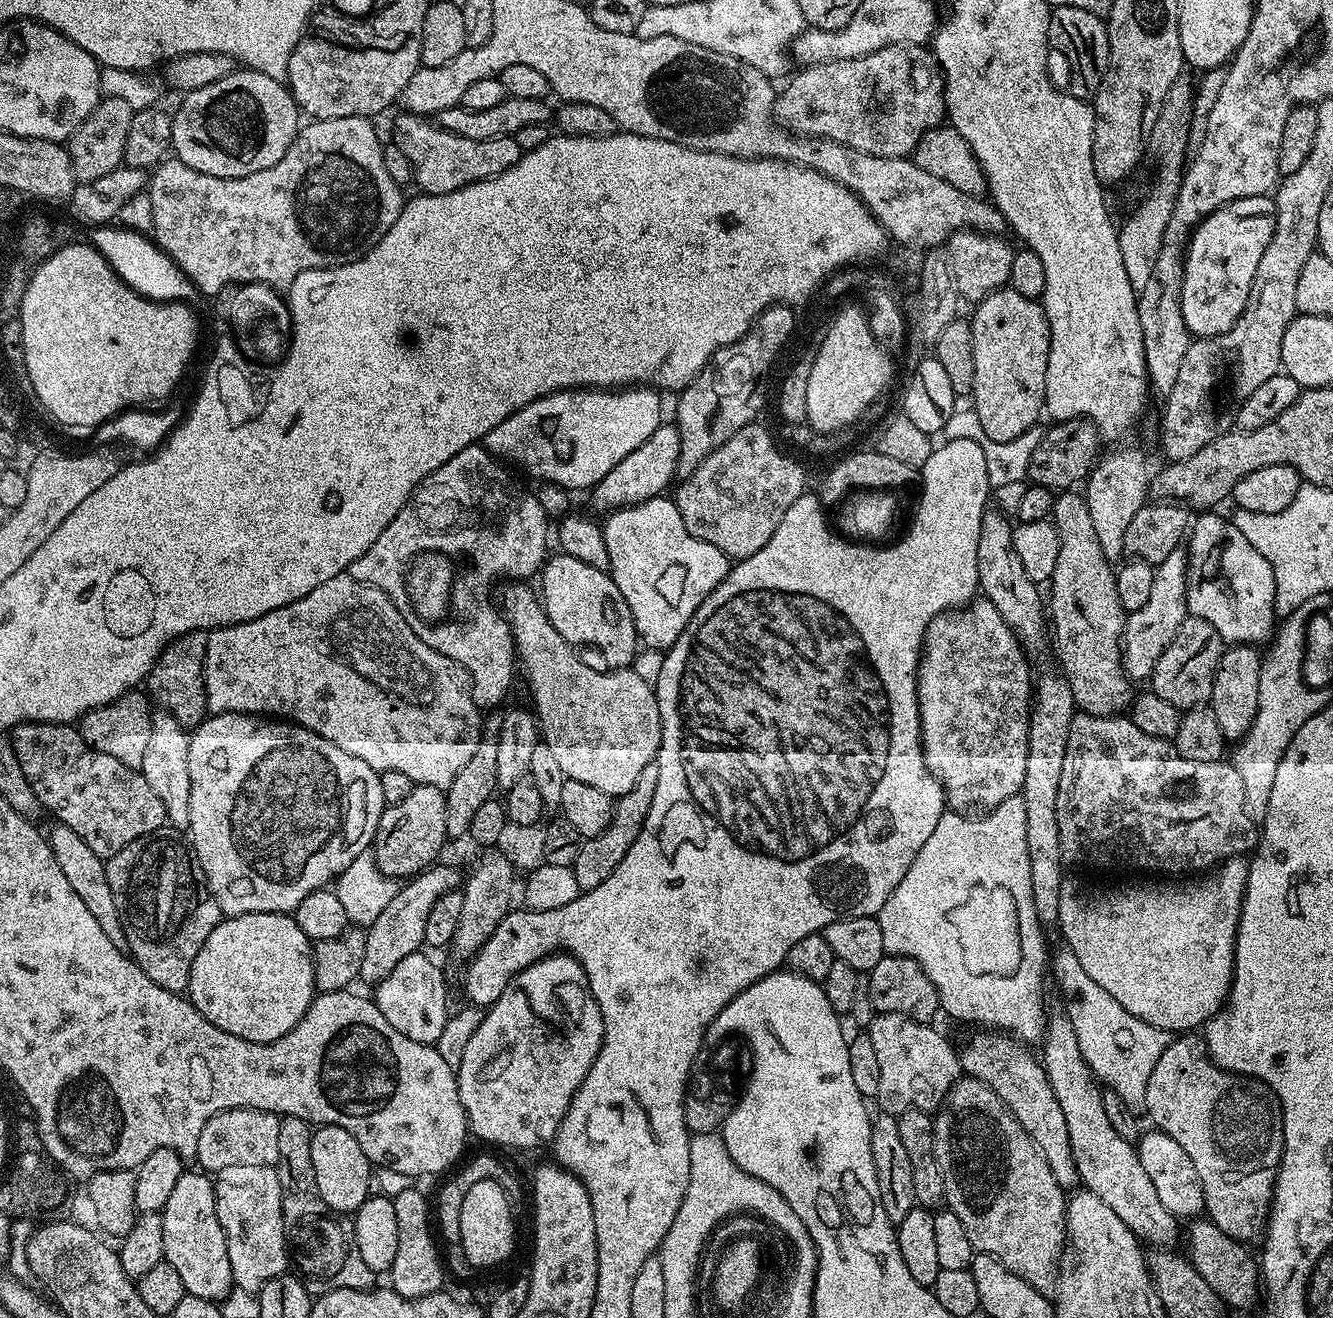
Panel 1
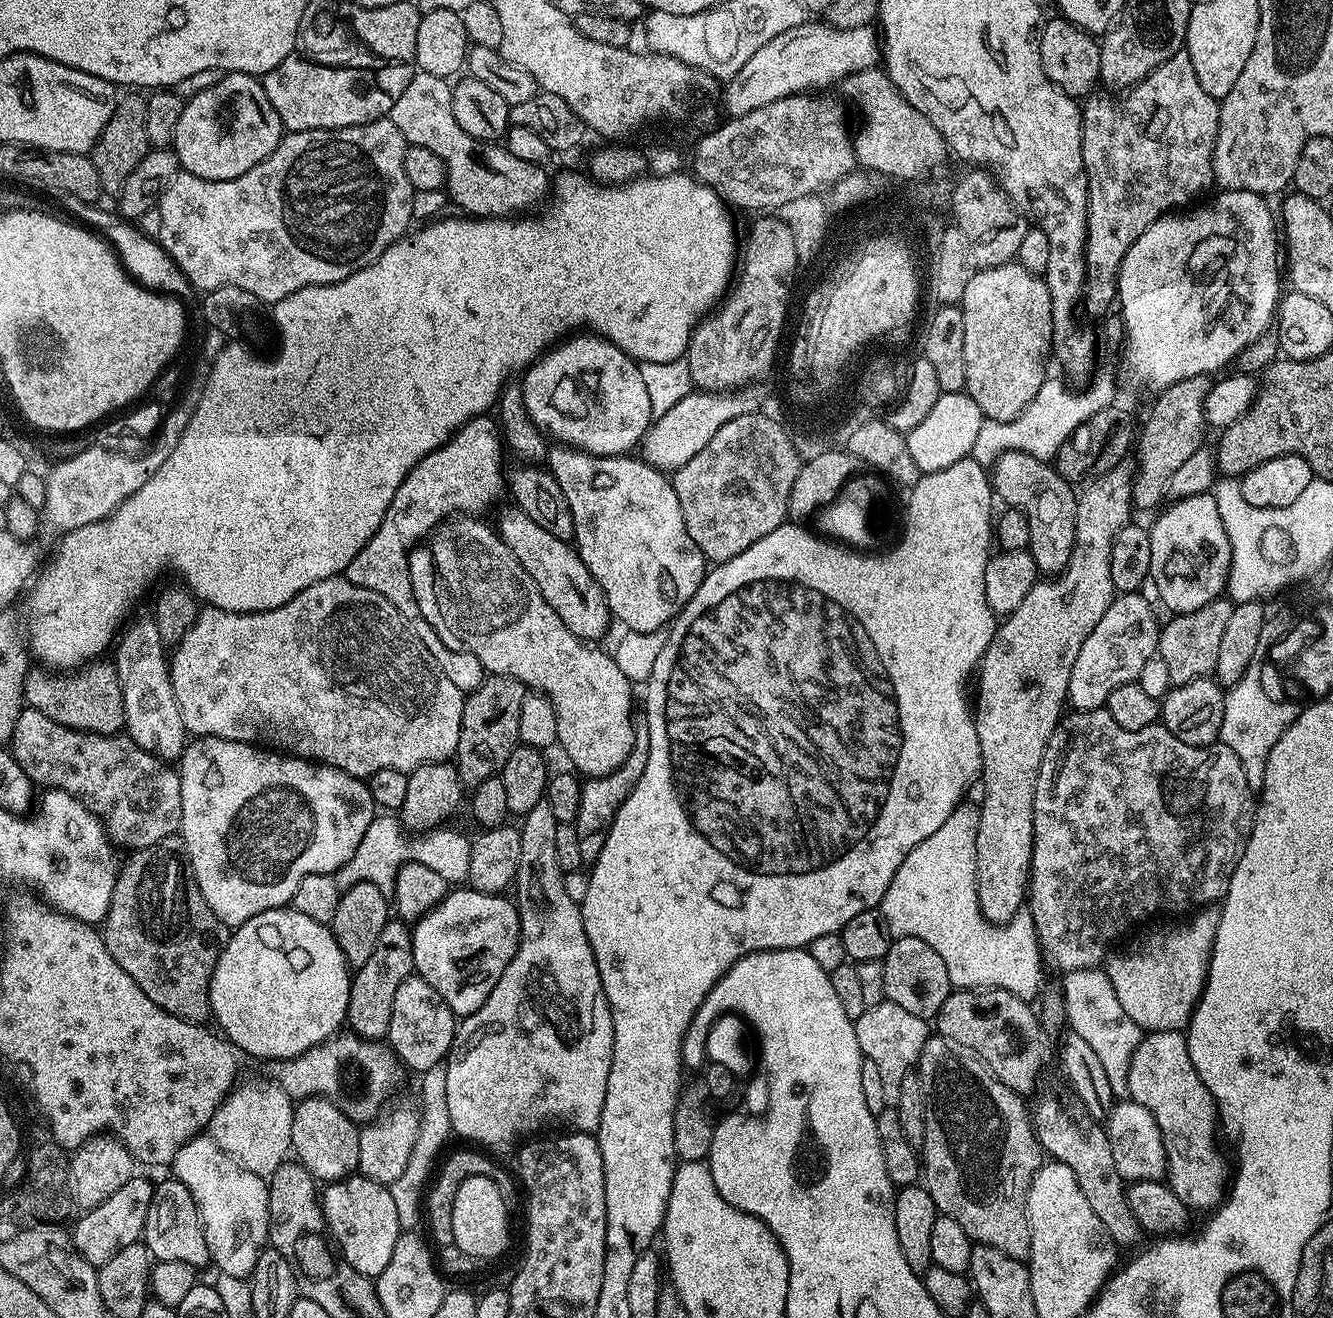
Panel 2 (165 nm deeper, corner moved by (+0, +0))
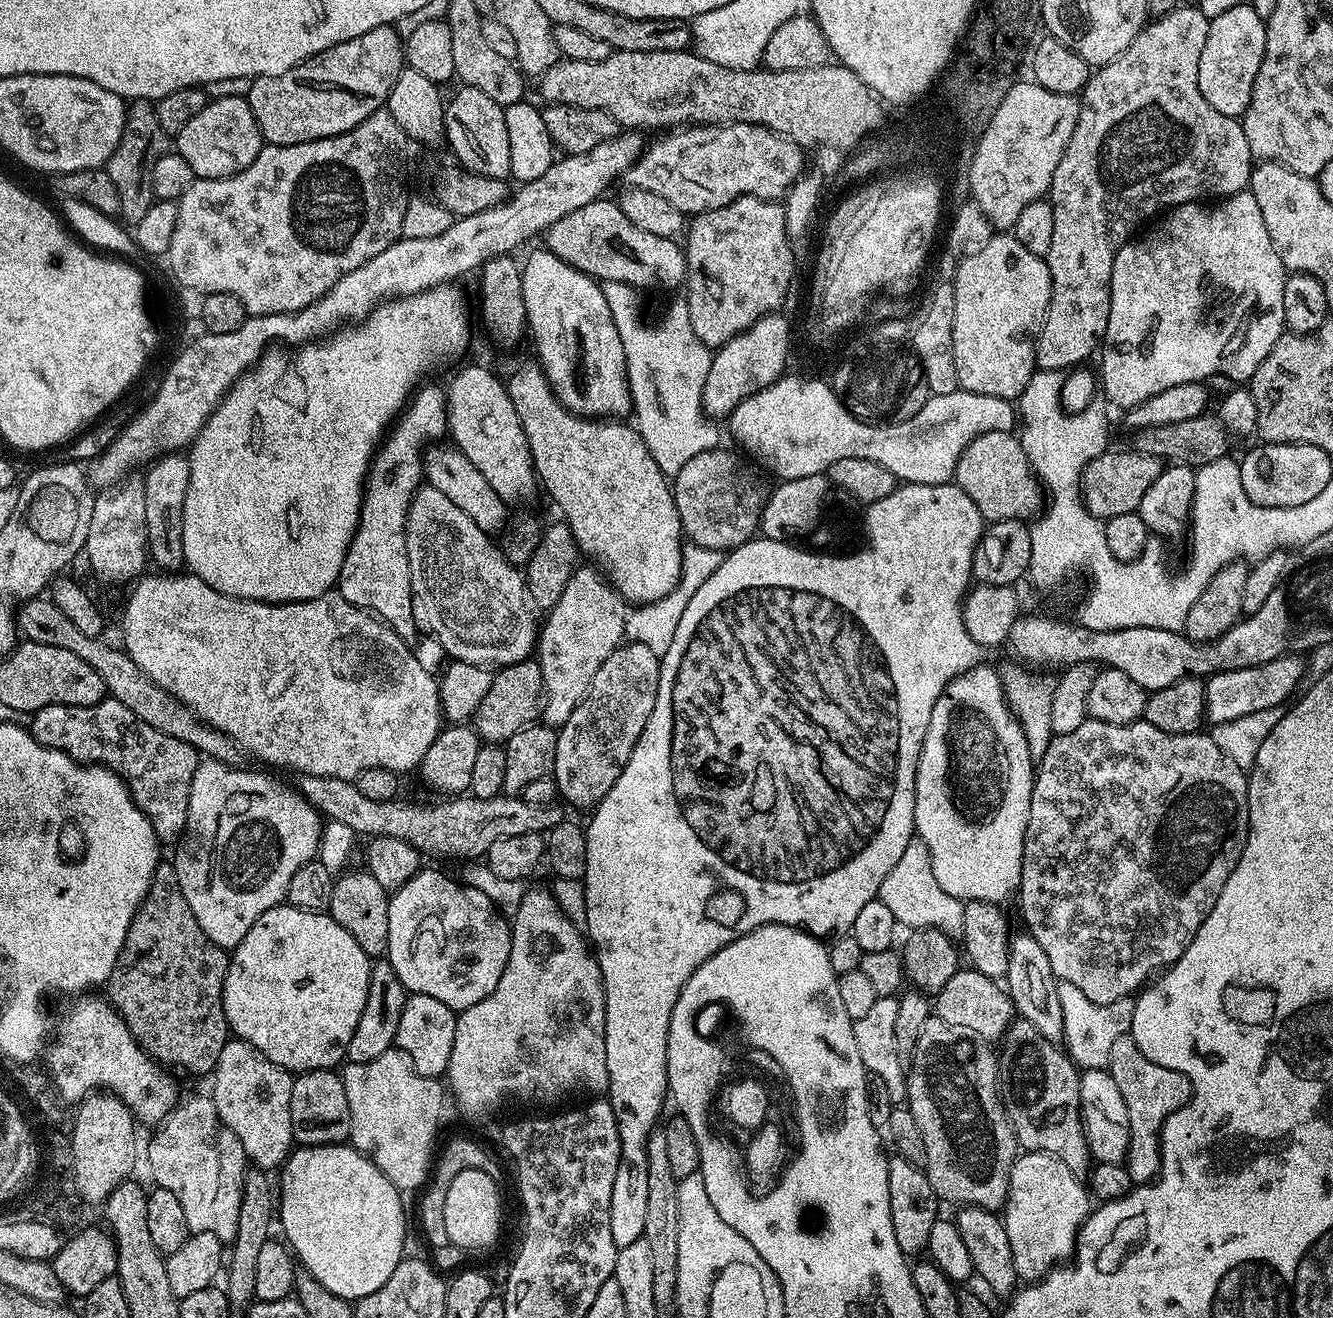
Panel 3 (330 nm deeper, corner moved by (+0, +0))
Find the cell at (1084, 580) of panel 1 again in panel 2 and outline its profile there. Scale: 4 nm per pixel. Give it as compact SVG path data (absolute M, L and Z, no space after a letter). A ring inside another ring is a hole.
M1011 451L997 457L990 468L990 481L1001 505L1017 508L1026 514L1026 522L1030 522L1027 551L1032 553L1037 569L1044 574L1063 572L1074 550L1077 489L1062 479L1051 463L1030 454Z

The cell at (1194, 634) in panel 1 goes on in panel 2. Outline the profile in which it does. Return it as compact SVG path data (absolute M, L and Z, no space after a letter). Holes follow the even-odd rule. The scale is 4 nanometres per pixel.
M1221 598L1202 606L1202 610L1173 615L1172 621L1161 627L1158 660L1164 663L1164 668L1168 671L1169 685L1202 680L1215 673L1222 633L1226 630L1233 607L1233 601Z

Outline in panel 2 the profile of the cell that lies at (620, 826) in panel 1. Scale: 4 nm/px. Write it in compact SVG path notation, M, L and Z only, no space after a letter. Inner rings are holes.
M647 723L636 724L636 740L632 743L632 749L627 758L608 776L594 776L585 779L580 786L580 801L578 802L578 814L575 818L576 833L578 834L578 846L585 862L594 862L598 854L602 854L602 846L606 846L608 827L614 822L622 802L638 786L638 778L642 778L642 770L646 770L646 762L650 754L650 734Z

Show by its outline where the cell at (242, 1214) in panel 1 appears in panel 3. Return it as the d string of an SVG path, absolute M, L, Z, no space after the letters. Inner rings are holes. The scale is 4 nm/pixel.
M211 1095L181 1099L168 1117L159 1125L156 1137L148 1148L148 1168L152 1171L155 1187L170 1190L182 1206L189 1233L209 1232L221 1242L231 1242L238 1234L238 1206L242 1206L242 1182L246 1171L246 1157L242 1142L222 1122Z

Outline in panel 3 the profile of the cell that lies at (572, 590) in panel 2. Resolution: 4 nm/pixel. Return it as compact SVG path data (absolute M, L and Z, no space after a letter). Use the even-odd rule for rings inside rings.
M444 442L433 443L422 456L424 480L427 487L446 494L446 498L450 498L450 502L454 502L454 506L458 506L458 510L462 510L462 514L470 514L470 518L484 532L503 533L505 525L510 520L504 499L498 494L494 494L494 486L490 486L490 482L486 482L486 478L482 478L482 470L478 470L478 466L474 466L474 462L470 462L470 458L466 458L466 454L462 454L460 449L451 443L440 443Z

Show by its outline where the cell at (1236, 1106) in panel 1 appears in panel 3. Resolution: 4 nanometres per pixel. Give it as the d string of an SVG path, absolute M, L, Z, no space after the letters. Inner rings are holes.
M1126 1035L1116 1039L1114 1047L1110 1049L1110 1062L1108 1063L1107 1072L1114 1078L1118 1090L1122 1093L1122 1099L1126 1102L1126 1114L1130 1114L1130 1146L1128 1147L1128 1158L1126 1167L1128 1176L1132 1179L1133 1185L1139 1186L1155 1180L1160 1172L1160 1131L1170 1118L1186 1101L1192 1096L1192 1081L1179 1072L1176 1067L1167 1068L1158 1066L1158 1062L1150 1062L1138 1050L1132 1035Z

